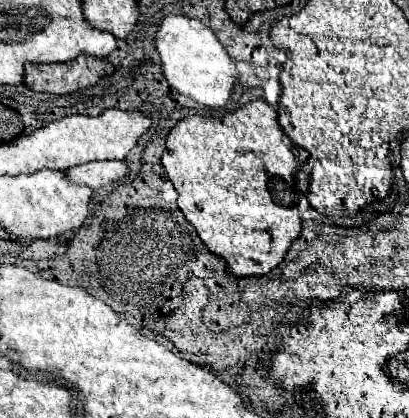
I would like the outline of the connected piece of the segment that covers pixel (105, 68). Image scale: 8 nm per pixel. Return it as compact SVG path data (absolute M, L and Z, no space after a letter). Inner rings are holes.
M82 54L80 58L64 64L28 64L26 86L36 92L68 94L92 86L112 72L114 68L106 60Z

